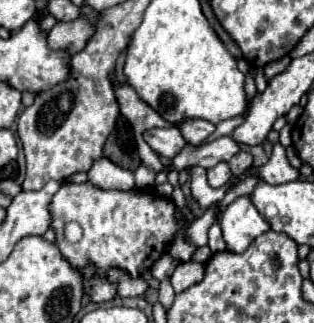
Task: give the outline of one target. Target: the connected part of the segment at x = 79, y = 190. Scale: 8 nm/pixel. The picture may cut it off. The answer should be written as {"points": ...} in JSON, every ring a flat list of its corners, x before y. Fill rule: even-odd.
{"points":[[64,183,50,203,52,229,56,231,56,245,62,257,78,271,94,267,96,273,90,279,84,279,84,293,92,303,108,303,118,297,118,285,108,279,108,269,116,267,128,273,130,277,140,277,148,271,156,259,160,259,168,245,176,239,180,231,180,219,176,217,176,205,172,199,158,195,154,189,100,189,86,183],[66,221,78,221,84,235,78,243,68,243,62,235]]}

